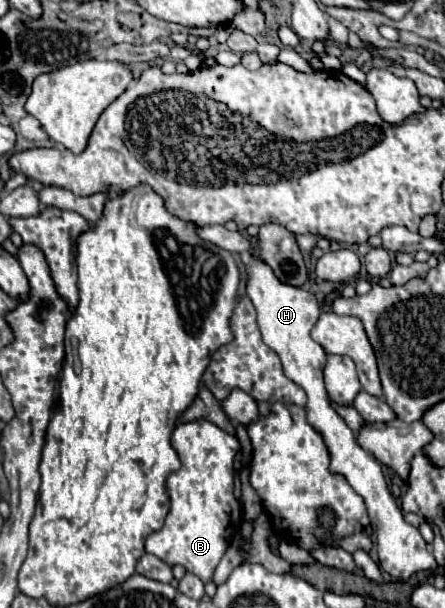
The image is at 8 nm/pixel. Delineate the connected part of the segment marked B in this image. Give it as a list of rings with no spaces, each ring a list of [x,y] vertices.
[[[197,419],[179,423],[171,435],[171,445],[181,459],[181,469],[165,481],[169,513],[165,525],[147,537],[145,551],[167,565],[183,565],[203,583],[209,583],[231,537],[241,525],[241,505],[233,495],[233,461],[239,451],[239,441],[217,425]]]

